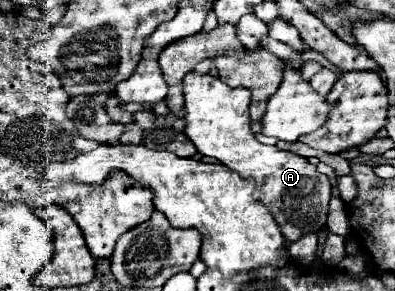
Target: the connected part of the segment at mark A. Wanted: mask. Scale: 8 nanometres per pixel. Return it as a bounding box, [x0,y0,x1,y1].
[184,72,332,244]

